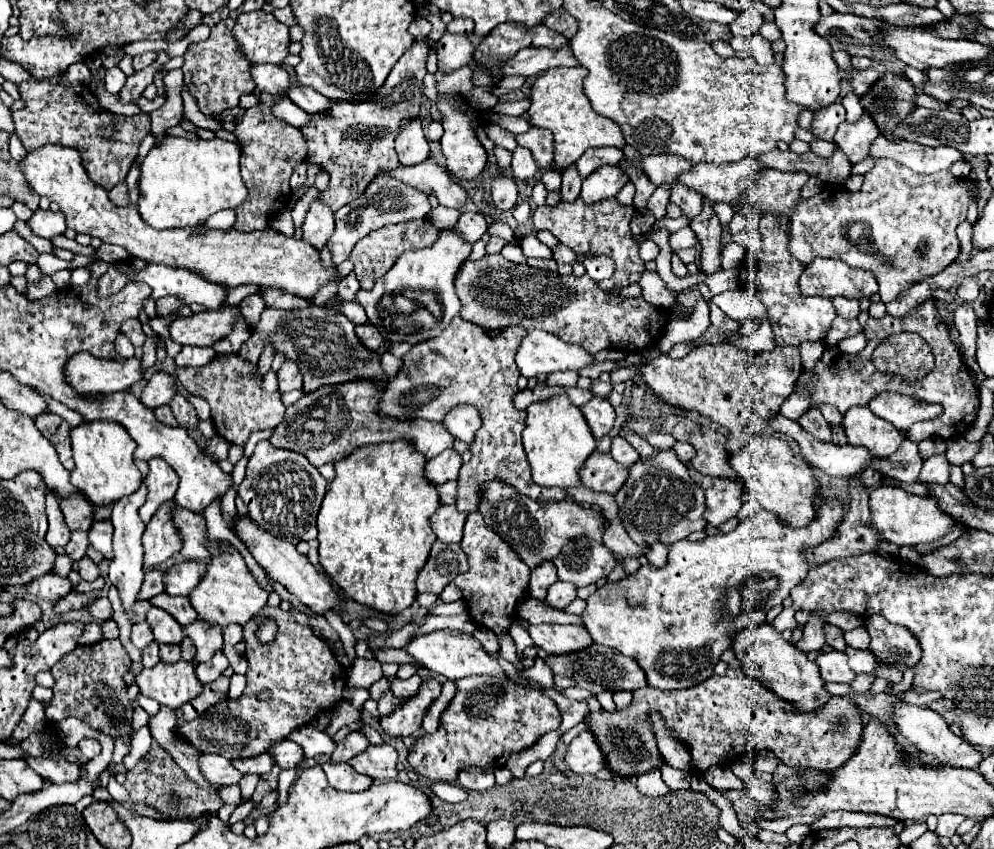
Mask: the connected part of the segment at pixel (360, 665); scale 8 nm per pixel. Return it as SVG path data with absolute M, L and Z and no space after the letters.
M356 659L348 673L348 685L368 689L372 683L382 679L382 667L376 659Z

